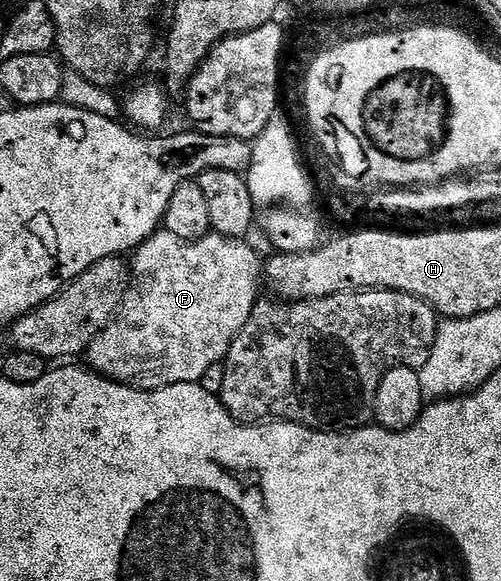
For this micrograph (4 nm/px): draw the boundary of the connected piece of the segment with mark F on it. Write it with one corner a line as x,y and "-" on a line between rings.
163,229
156,232
156,234
151,235
146,242
143,243
142,246
137,247
134,254
131,256
130,259
130,275
131,275
131,282
128,285
128,294
124,296
124,302
120,304
120,310
117,311
116,315
112,319
111,323
108,324
107,327
104,328
104,331
95,341
92,342
91,345
88,346
86,352
86,359
89,359
91,370
101,374
104,376
105,379
111,379
114,383
127,383
129,387
139,387
141,391
157,391
158,389
162,389
163,387
169,387
170,385
182,385
183,383
197,383
201,382
201,379
204,374
207,373
208,370
211,369
212,366
223,364
225,355
228,354
228,347
230,344
235,341
240,335
240,330
244,328
246,324
250,321
250,317
252,316
252,310
254,309
254,305
258,302
258,294
256,295
256,290
259,289
260,283
262,287
262,259
260,263
260,259
256,256
256,251
252,247
247,247
244,244
244,241
241,241
239,238
236,237
229,237
227,235
222,235
219,233
209,233
204,236
203,239
197,239
195,241
185,241
179,239
178,237
174,237
170,232
165,231

